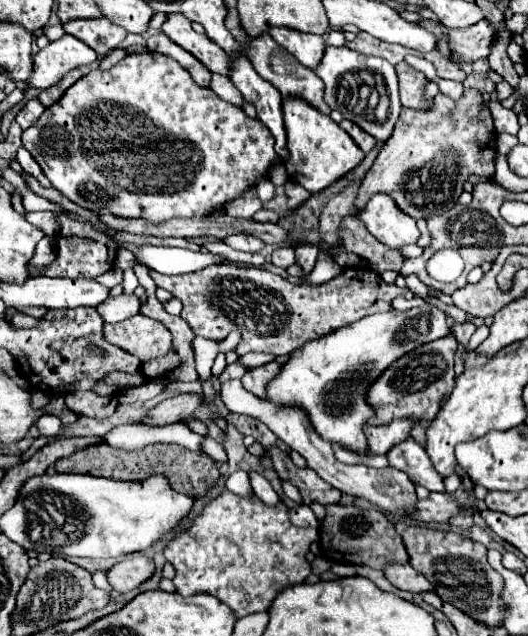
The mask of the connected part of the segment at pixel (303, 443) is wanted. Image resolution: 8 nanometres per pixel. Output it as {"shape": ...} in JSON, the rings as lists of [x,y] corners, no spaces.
{"shape":[[[227,381],[225,385],[221,385],[221,397],[225,401],[225,405],[229,407],[229,411],[233,413],[241,413],[241,415],[249,415],[255,417],[259,421],[263,421],[281,441],[285,441],[291,449],[295,449],[297,453],[301,453],[307,459],[307,465],[317,471],[317,475],[327,481],[329,485],[333,485],[335,489],[339,489],[341,493],[353,495],[353,497],[361,497],[365,501],[369,501],[371,505],[375,505],[377,509],[391,513],[399,519],[413,519],[413,505],[417,503],[415,497],[415,485],[409,481],[409,477],[403,471],[397,471],[393,467],[385,467],[385,469],[373,469],[367,465],[345,465],[339,463],[333,457],[331,451],[331,443],[323,441],[315,429],[311,427],[307,415],[303,409],[297,407],[279,407],[273,403],[263,403],[261,399],[257,399],[253,393],[245,391],[241,387],[241,381]]]}

